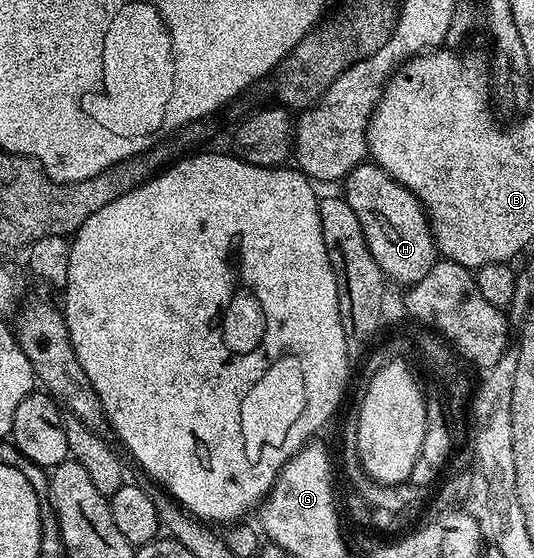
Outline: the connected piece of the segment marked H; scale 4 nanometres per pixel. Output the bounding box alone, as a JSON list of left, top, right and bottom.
[345,163,437,287]

